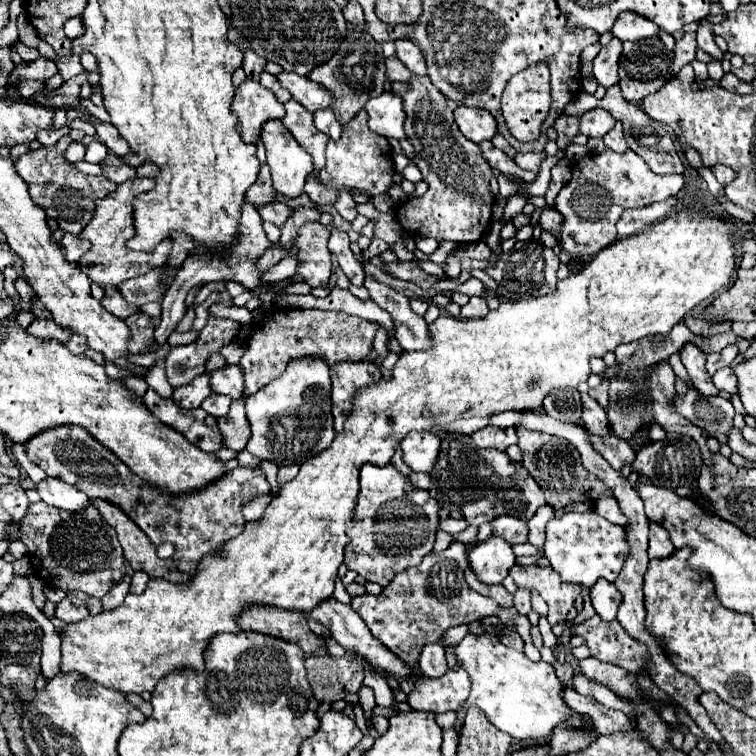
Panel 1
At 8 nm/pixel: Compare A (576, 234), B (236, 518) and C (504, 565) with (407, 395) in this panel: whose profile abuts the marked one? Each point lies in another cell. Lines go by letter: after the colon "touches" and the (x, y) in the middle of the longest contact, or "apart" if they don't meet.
A: touches (604, 248)
B: touches (217, 547)
C: apart

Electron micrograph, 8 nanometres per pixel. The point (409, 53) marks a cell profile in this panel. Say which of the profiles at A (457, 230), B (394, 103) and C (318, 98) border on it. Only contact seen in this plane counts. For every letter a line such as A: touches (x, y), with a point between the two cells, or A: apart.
A: touches (419, 75)
B: apart
C: apart

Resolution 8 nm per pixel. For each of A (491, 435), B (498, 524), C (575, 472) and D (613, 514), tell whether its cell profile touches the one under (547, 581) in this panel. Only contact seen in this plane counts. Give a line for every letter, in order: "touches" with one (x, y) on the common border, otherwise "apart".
A: apart
B: apart
C: apart
D: apart

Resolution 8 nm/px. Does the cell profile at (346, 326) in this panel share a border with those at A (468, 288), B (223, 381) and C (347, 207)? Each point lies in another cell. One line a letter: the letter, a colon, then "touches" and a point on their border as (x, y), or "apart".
A: apart
B: touches (243, 380)
C: apart

